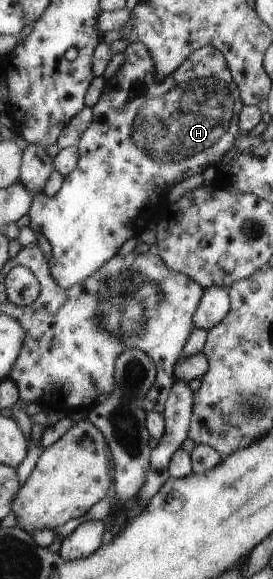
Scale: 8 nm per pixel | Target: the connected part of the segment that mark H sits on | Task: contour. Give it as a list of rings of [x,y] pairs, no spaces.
[[[131,42],[127,44],[124,51],[124,63],[110,77],[104,80],[101,94],[97,102],[92,106],[92,116],[90,124],[81,134],[79,141],[76,143],[78,158],[75,167],[63,176],[63,183],[59,191],[53,197],[47,197],[45,194],[38,192],[32,195],[31,207],[28,210],[30,218],[29,229],[38,230],[49,243],[52,249],[51,258],[48,259],[48,266],[52,274],[52,278],[56,280],[56,284],[62,288],[75,286],[81,283],[91,274],[96,273],[105,262],[108,262],[117,254],[120,245],[129,238],[134,238],[137,233],[149,230],[157,219],[159,209],[159,201],[182,179],[187,179],[195,173],[202,173],[207,167],[215,167],[219,165],[222,155],[228,152],[233,144],[242,135],[239,126],[239,111],[243,109],[243,103],[240,101],[240,91],[236,86],[235,80],[232,78],[231,72],[228,70],[228,64],[224,55],[210,45],[204,45],[192,51],[171,74],[167,74],[164,78],[158,78],[156,75],[156,66],[153,63],[151,52],[141,42]]]

